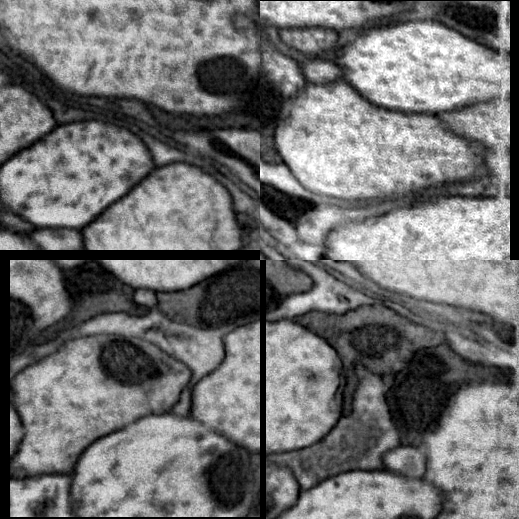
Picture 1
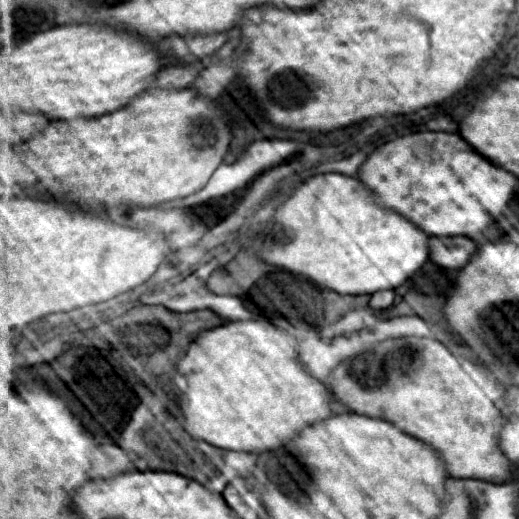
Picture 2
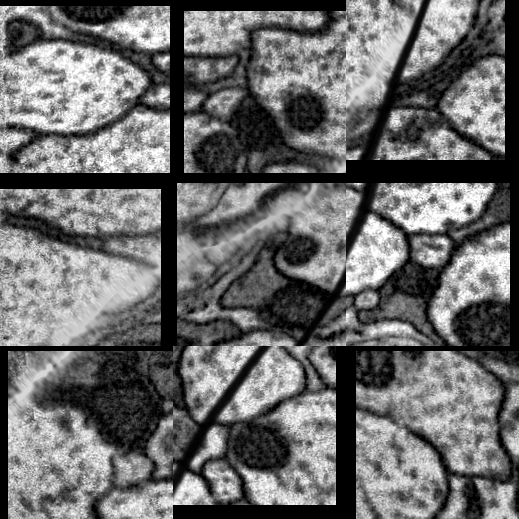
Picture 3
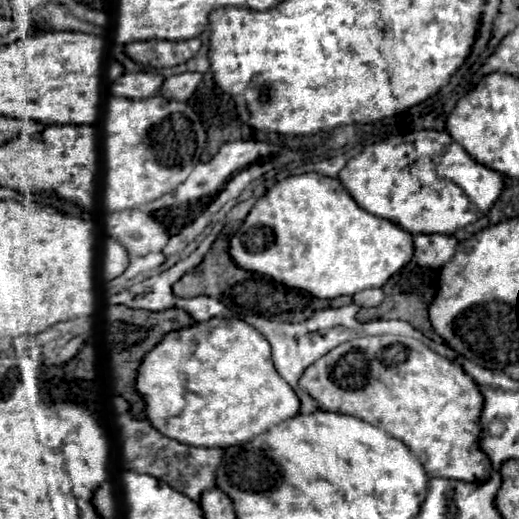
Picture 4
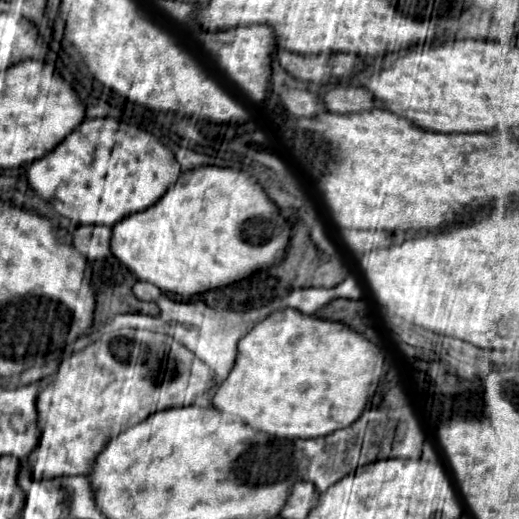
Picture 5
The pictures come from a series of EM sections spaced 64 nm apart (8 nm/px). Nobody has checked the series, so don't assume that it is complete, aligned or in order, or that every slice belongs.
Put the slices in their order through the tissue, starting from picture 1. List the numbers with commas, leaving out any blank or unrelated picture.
1, 2, 3, 4, 5

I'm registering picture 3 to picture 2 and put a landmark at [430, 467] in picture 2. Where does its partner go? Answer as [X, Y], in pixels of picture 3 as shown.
[435, 463]

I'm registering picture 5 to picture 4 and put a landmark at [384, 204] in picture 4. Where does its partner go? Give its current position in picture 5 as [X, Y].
[135, 197]

